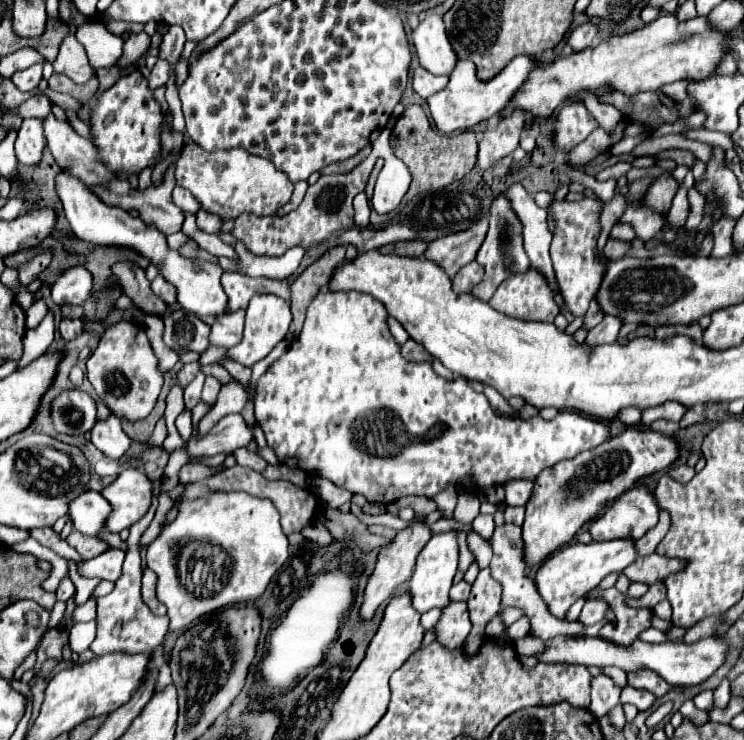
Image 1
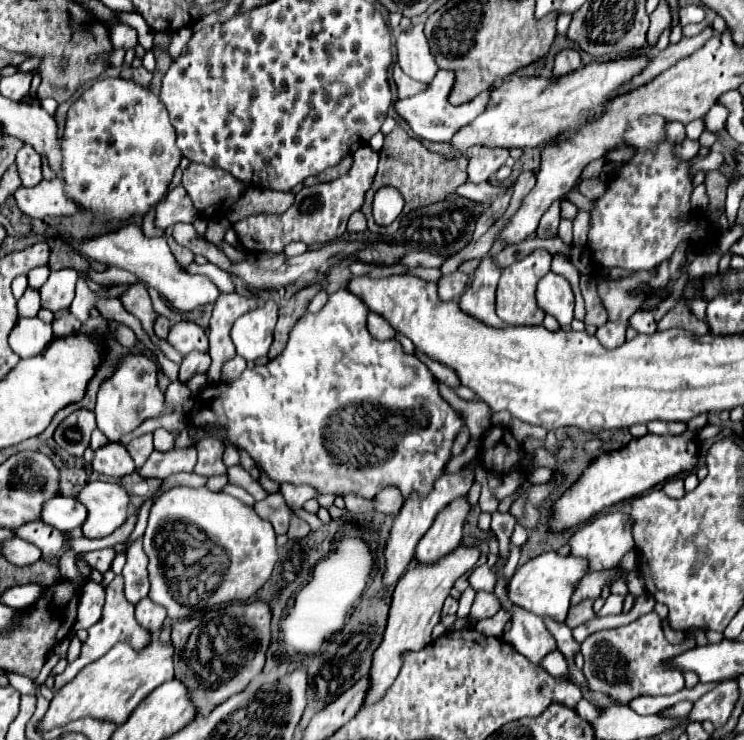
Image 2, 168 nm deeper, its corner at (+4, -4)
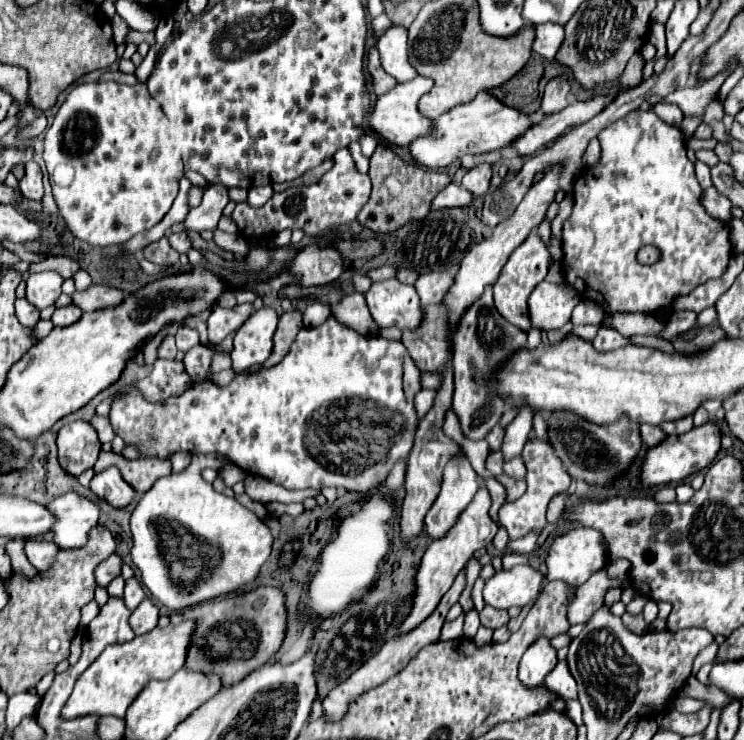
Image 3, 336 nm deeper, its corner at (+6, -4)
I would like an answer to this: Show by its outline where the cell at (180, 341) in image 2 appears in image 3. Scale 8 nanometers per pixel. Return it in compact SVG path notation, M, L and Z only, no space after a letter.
M180 326L178 328L178 334L176 334L176 346L178 350L182 352L188 352L192 346L196 346L200 340L198 340L198 330L194 328L188 328L188 326Z

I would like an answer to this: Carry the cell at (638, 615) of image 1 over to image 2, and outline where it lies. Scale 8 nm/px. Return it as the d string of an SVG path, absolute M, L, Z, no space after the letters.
M648 612L642 618L634 620L628 626L602 630L592 636L588 636L582 642L582 656L584 656L584 674L590 682L590 688L606 692L614 698L618 698L622 704L630 702L638 696L668 696L676 694L684 688L684 676L682 672L674 672L664 668L664 662L672 658L674 654L682 654L684 650L692 648L694 636L682 644L674 646L664 638L662 620L656 612Z

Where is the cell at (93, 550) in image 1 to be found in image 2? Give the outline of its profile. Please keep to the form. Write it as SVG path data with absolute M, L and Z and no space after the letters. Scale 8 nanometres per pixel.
M114 548L108 550L94 550L94 552L84 552L80 554L82 560L86 560L86 564L90 564L90 568L96 568L98 572L106 572L110 570L110 564L114 560Z

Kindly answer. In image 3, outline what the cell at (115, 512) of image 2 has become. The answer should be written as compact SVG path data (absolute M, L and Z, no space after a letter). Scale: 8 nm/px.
M74 492L58 496L50 504L46 504L46 508L56 518L50 532L52 532L52 542L60 550L84 546L90 528L98 524L100 516L100 510L94 502Z

